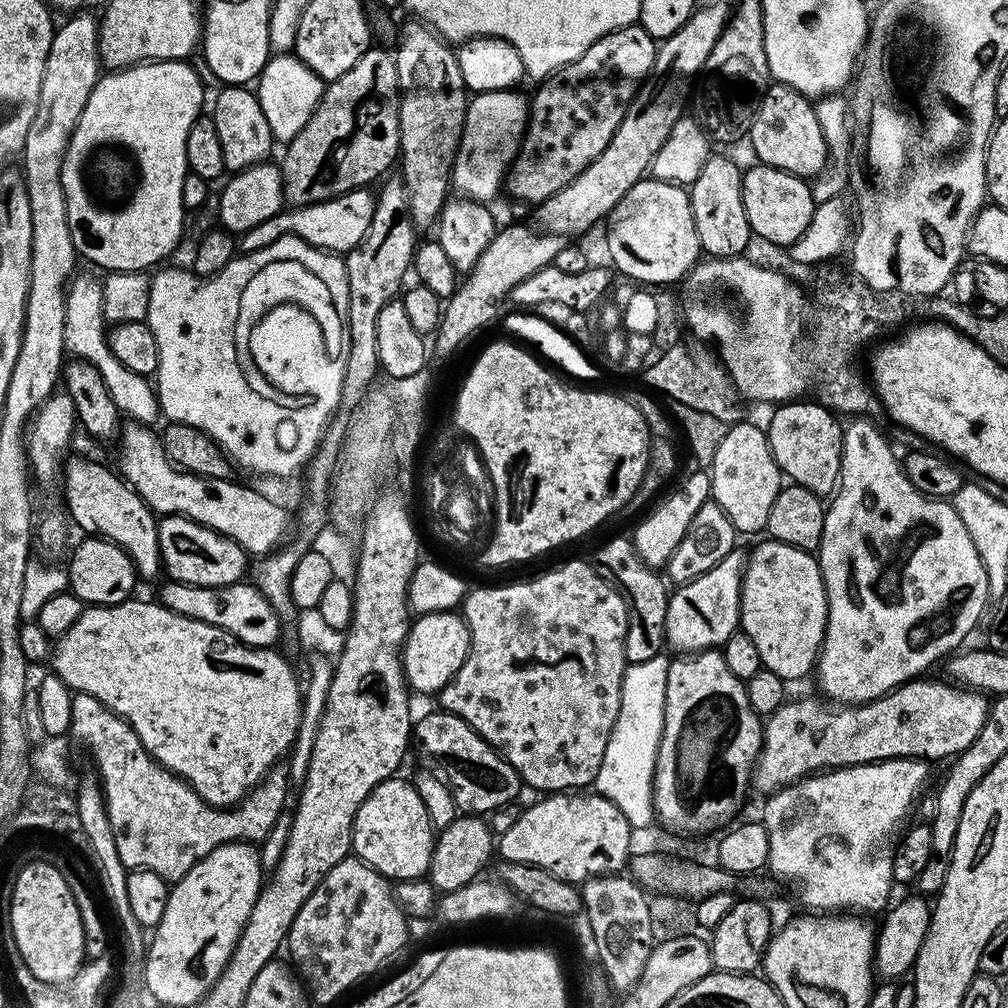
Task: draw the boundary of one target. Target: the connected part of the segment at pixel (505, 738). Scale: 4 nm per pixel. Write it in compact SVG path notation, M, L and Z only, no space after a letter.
M572 560L569 564L564 564L561 568L552 568L549 572L544 572L541 576L536 576L533 580L524 580L521 584L504 584L501 588L476 588L467 593L462 605L462 615L466 623L468 623L468 629L470 630L470 646L468 647L468 656L462 662L462 666L458 670L458 674L452 681L450 681L445 688L440 689L438 693L438 699L440 699L439 707L446 712L453 712L458 718L462 718L462 722L466 722L478 735L485 740L488 744L491 744L501 756L504 757L506 762L510 762L510 766L514 766L514 770L518 773L521 781L525 785L528 784L532 788L537 788L540 794L564 794L569 790L584 790L587 786L595 785L598 778L598 770L602 766L602 754L606 754L606 742L610 742L610 734L614 730L614 722L618 718L618 710L620 709L620 691L622 690L622 678L624 677L624 669L628 664L626 658L626 634L628 633L628 602L627 599L601 573L597 572L595 567L591 563L583 564L580 560Z

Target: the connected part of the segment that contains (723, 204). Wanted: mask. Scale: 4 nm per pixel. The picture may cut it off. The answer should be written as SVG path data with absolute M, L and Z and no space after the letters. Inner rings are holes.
M709 155L698 178L691 181L690 199L701 249L712 258L744 256L748 243L753 243L754 237L750 222L746 218L742 168L724 156Z

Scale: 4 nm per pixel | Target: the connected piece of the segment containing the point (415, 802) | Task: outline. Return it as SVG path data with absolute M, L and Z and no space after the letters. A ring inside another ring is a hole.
M384 780L365 798L352 827L352 852L389 881L419 880L432 861L434 829L415 783Z

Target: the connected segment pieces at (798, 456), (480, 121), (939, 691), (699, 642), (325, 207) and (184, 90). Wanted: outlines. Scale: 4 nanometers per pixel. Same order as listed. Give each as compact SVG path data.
M784 402L777 407L780 409L769 418L768 424L766 423L768 445L774 454L774 462L791 483L801 484L803 488L810 490L815 496L828 498L835 493L840 482L844 428L822 405L800 403L804 402Z
M519 91L478 92L468 101L464 113L464 127L458 137L460 149L455 149L450 164L450 184L469 201L491 202L500 188L500 179L505 179L517 159L520 139L528 124L528 104L519 96Z
M913 678L887 696L879 696L868 704L845 706L827 699L792 700L783 704L764 724L764 745L756 759L754 788L763 794L771 794L803 780L821 770L850 768L865 764L878 764L881 760L944 760L955 758L965 752L978 738L988 717L990 700L987 695L971 688L957 686L952 682Z
M734 550L730 554L726 554L726 558L722 558L722 562L718 562L718 566L714 566L714 570L706 570L706 574L702 574L698 578L694 578L686 584L681 584L669 595L668 605L666 606L666 630L664 638L669 649L673 648L676 654L695 654L697 652L707 652L709 650L719 649L724 643L732 637L740 628L740 582L744 575L746 567L745 553L740 553L740 550Z
M365 187L358 188L327 201L282 210L244 232L238 240L239 251L244 254L256 252L272 245L284 235L293 235L324 251L347 254L360 244L372 221L376 201L375 195L369 192L370 190Z
M157 60L155 62L133 64L127 68L112 70L101 75L82 110L80 121L76 123L76 129L72 132L62 162L62 170L60 171L70 234L77 253L83 259L85 256L90 263L104 268L103 270L108 272L144 272L148 270L151 264L157 263L156 265L159 265L164 262L159 262L159 260L166 259L180 244L180 235L184 232L184 215L186 215L184 199L182 198L182 186L184 185L184 179L190 174L186 142L194 122L201 115L200 107L204 104L204 84L196 77L196 72L190 65L191 63L183 60Z

